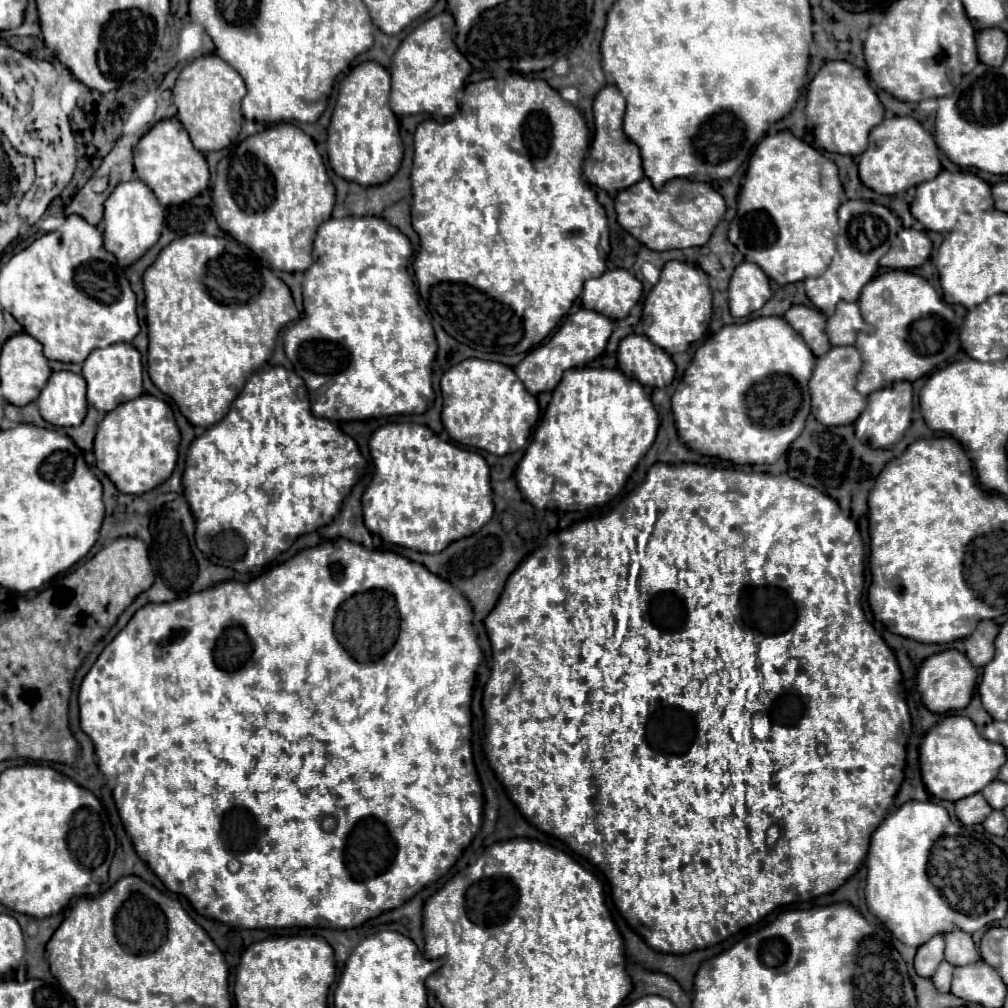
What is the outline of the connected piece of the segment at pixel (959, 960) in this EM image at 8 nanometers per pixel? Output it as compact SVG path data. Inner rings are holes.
M961 930L945 934L945 960L951 962L953 966L967 966L979 962L981 956L973 944L971 934Z

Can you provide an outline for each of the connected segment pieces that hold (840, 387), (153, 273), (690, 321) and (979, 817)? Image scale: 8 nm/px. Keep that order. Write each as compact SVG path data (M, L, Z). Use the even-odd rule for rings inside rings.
M833 346L823 358L817 358L817 366L809 380L811 414L825 426L853 424L865 408L865 396L855 390L857 374L861 370L861 356L855 346Z
M189 234L173 240L147 268L143 286L147 294L149 376L163 394L173 398L179 412L193 426L209 428L227 414L249 374L271 358L279 330L299 318L287 284L233 238Z
M671 260L661 270L661 280L653 286L643 302L643 328L659 348L669 354L685 352L693 342L701 340L711 318L711 288L709 276L693 264Z
M973 794L973 796L961 798L955 802L955 814L963 826L981 824L991 812L993 812L993 808L985 802L985 798L981 794Z

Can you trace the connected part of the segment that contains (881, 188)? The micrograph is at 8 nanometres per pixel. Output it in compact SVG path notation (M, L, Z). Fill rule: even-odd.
M895 116L883 120L869 134L869 146L859 160L861 182L877 194L893 196L911 186L927 182L941 172L939 148L933 136L911 116Z

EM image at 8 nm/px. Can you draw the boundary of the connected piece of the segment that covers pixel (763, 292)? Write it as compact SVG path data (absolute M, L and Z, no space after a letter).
M743 262L735 268L729 282L731 314L741 318L759 310L771 298L767 274L753 262Z

